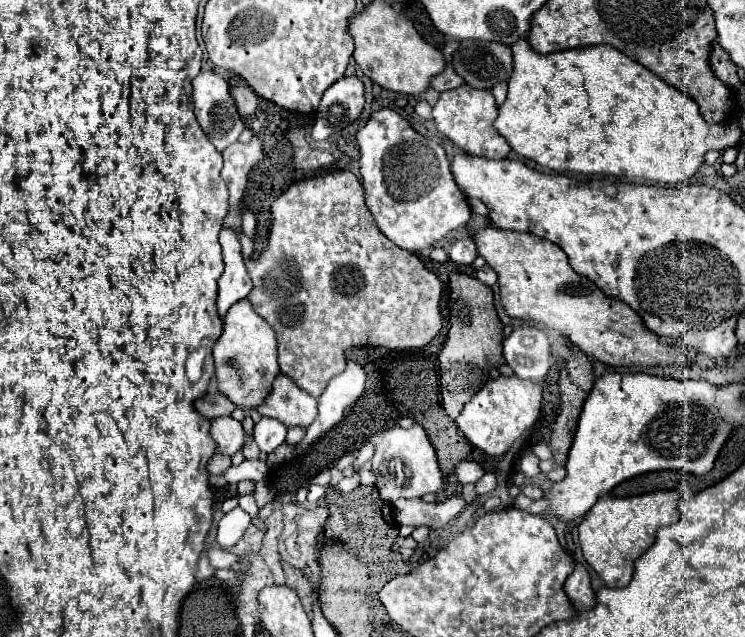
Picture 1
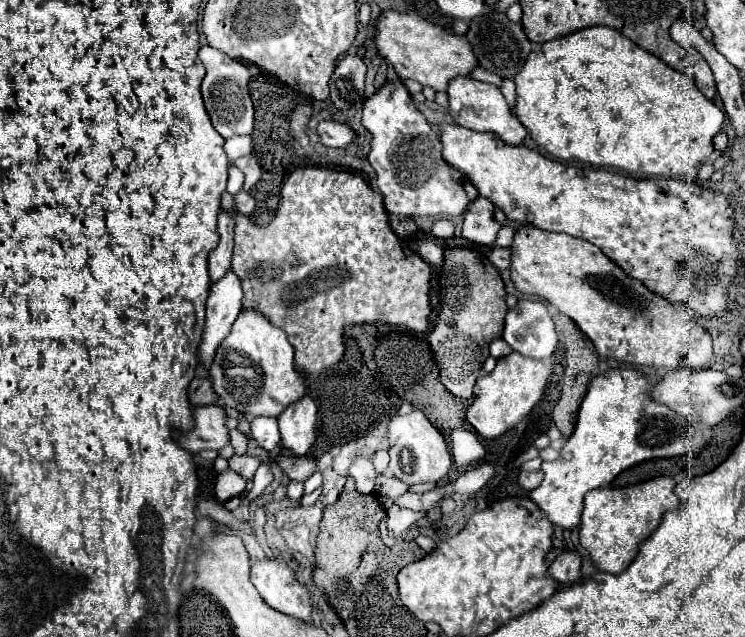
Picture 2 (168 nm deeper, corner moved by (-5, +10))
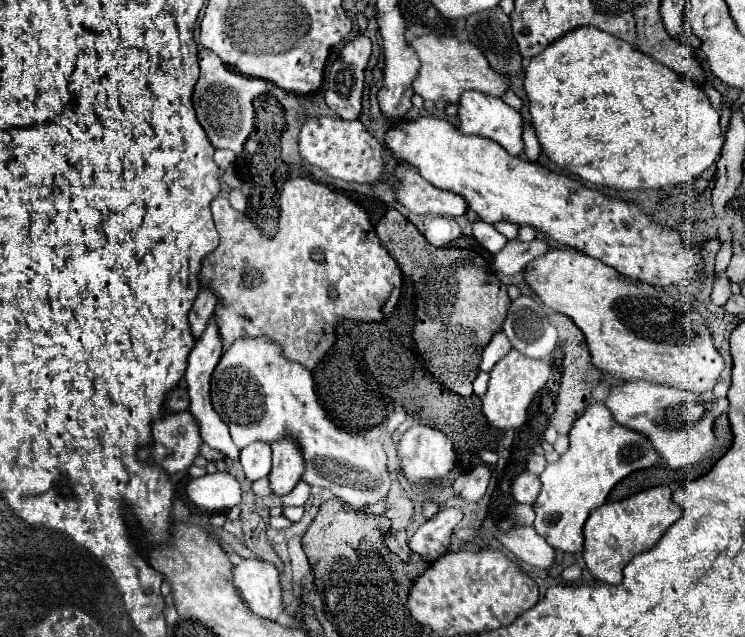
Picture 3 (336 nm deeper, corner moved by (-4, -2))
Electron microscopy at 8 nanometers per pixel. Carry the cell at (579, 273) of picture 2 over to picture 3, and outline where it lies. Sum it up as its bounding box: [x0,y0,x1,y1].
[523,248,723,392]

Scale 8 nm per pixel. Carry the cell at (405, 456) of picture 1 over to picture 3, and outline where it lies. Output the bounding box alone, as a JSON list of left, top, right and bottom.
[397,424,455,486]

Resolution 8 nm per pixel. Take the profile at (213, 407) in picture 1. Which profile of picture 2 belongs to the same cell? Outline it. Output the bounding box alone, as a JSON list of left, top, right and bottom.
[188,378,218,406]

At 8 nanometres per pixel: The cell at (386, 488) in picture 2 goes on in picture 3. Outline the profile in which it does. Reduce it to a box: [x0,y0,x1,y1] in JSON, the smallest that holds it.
[211,340,391,508]

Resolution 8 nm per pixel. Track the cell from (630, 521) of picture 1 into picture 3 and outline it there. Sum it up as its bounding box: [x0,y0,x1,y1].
[583,486,681,584]

